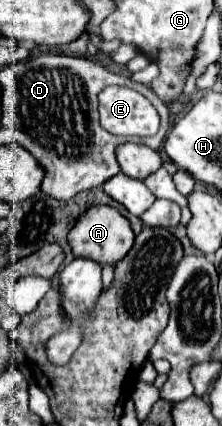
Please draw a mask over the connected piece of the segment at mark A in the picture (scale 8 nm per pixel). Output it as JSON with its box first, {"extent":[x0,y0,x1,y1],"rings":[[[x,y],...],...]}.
{"extent":[68,205,134,267],"rings":[[[98,205],[98,207],[90,207],[84,215],[80,215],[78,223],[72,227],[70,235],[68,235],[68,245],[74,253],[74,257],[84,257],[84,259],[92,259],[100,265],[112,265],[116,267],[118,261],[122,261],[122,257],[128,255],[128,251],[134,245],[134,231],[130,229],[130,223],[124,215],[120,215],[120,211],[116,211],[114,207],[108,205]]]}

